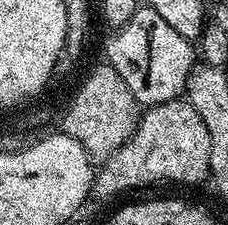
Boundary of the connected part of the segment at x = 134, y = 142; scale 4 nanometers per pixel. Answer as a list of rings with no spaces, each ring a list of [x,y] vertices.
[[[190,102],[156,104],[139,117],[133,136],[97,167],[92,190],[95,195],[110,198],[121,190],[134,190],[149,182],[187,182],[194,186],[210,178],[211,152],[208,128],[204,128],[204,120],[200,120]]]

